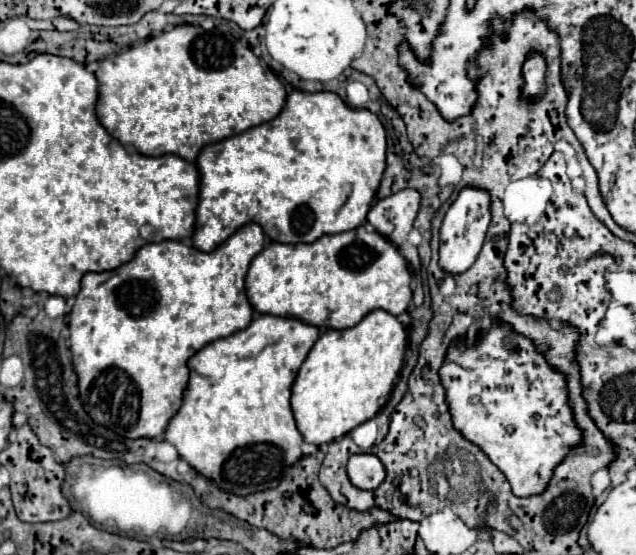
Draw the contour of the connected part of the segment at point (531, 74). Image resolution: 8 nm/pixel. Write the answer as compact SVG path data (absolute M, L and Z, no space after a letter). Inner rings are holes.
M528 54L524 62L524 96L526 98L538 98L542 96L544 88L544 74L546 74L546 62L540 54Z

